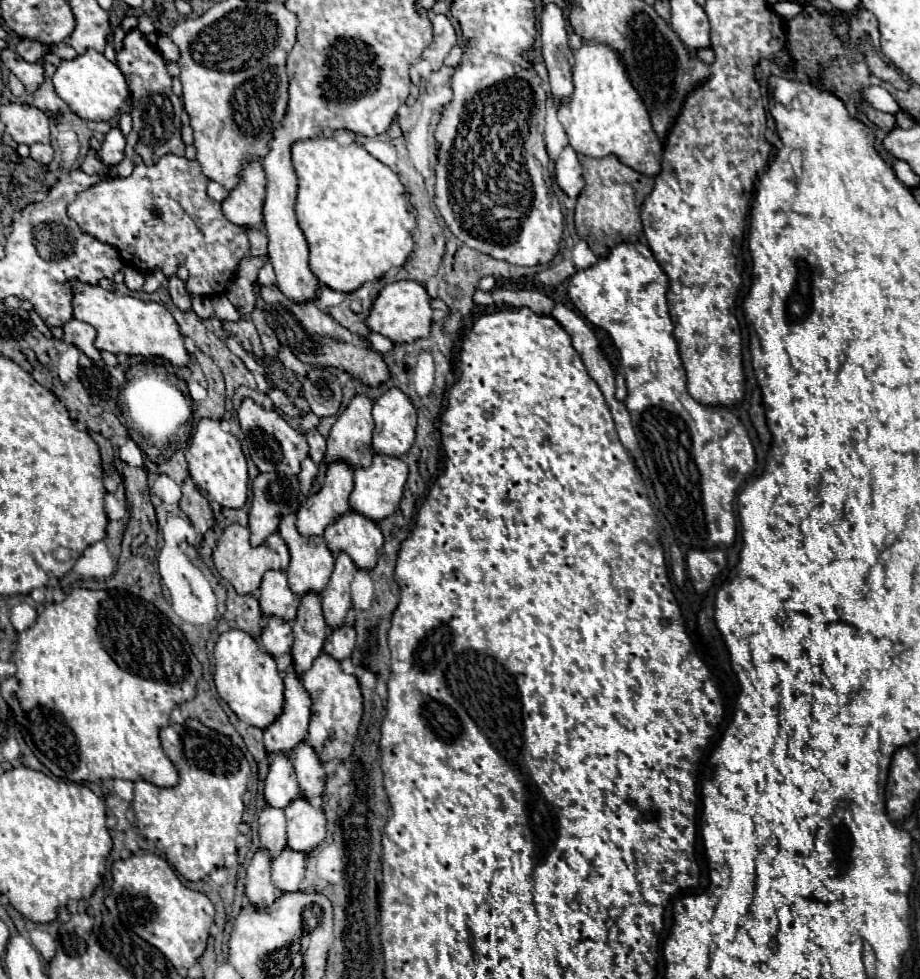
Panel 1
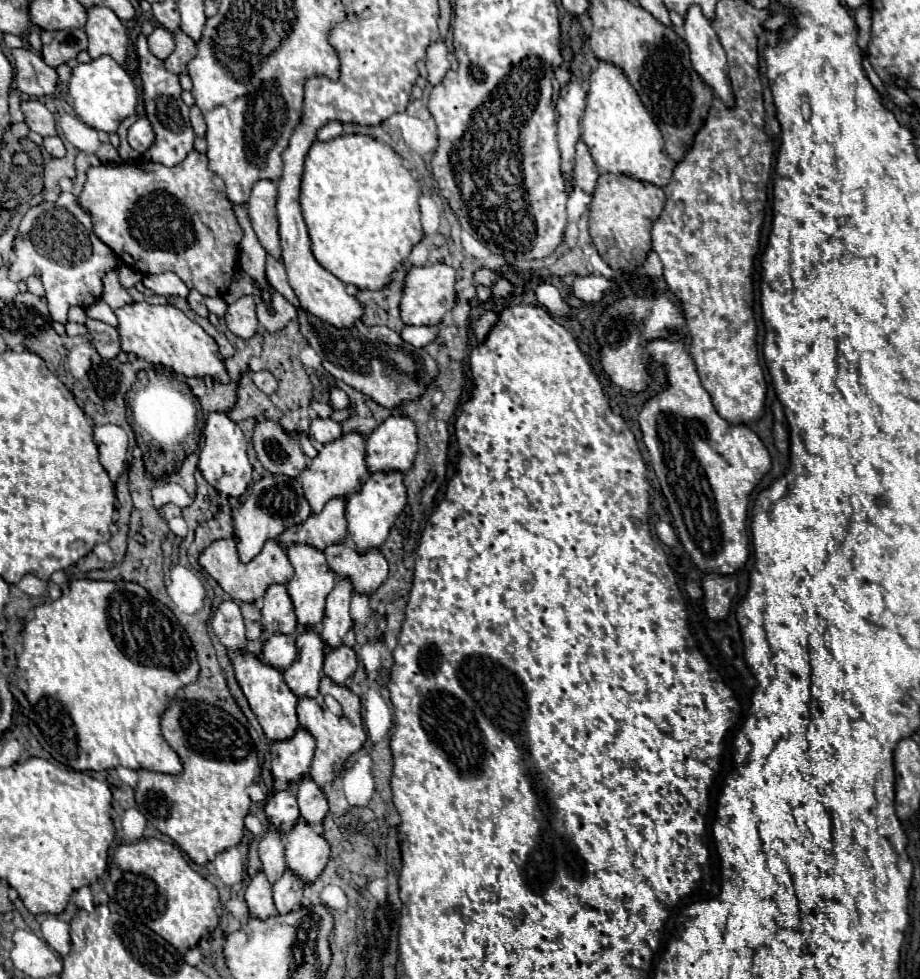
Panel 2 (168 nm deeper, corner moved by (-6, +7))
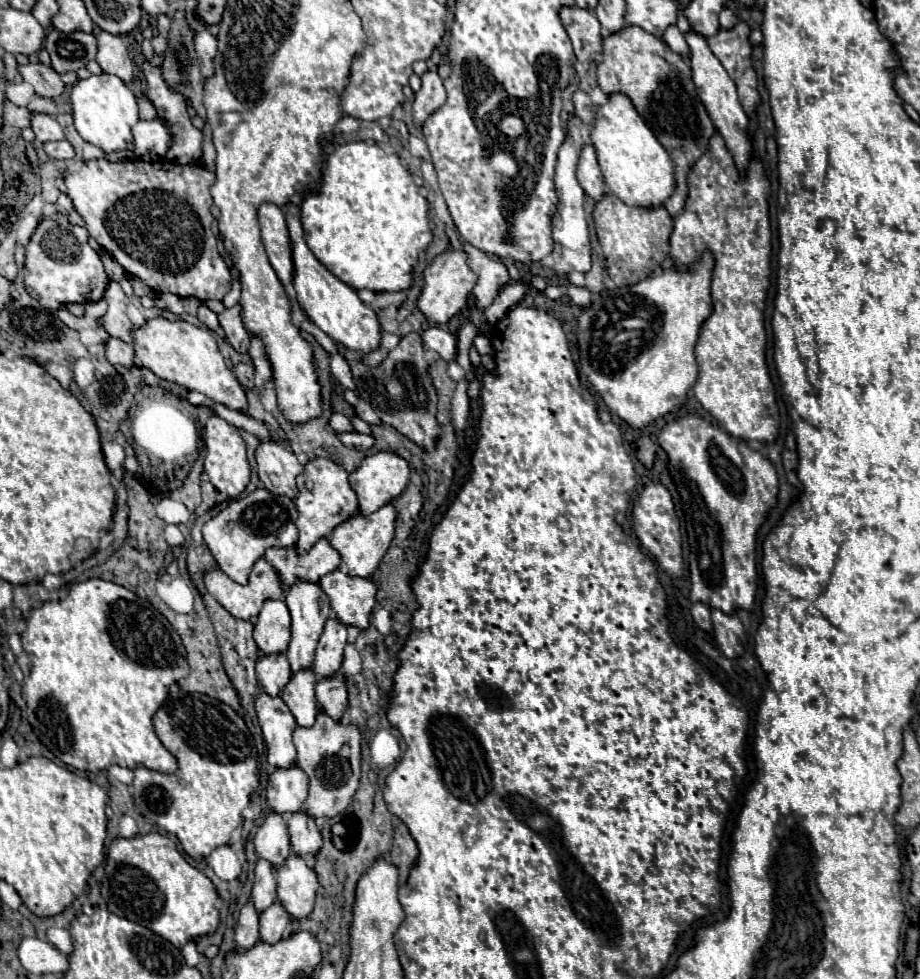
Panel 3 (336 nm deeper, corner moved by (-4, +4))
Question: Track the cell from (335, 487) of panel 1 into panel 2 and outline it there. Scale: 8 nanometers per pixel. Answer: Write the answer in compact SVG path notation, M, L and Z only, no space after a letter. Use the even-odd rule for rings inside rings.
M332 498L320 514L310 514L302 524L288 528L280 538L280 546L286 550L294 544L310 544L318 550L326 550L330 544L340 544L346 540L346 516L344 516L344 498Z

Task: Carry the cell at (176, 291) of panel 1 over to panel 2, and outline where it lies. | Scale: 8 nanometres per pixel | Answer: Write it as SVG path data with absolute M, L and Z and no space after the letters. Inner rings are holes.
M190 290L190 296L188 296L188 304L192 306L192 310L198 314L198 316L208 316L210 312L208 312L208 308L206 308L206 304L204 304L204 296L200 294L200 292L196 292L196 290Z

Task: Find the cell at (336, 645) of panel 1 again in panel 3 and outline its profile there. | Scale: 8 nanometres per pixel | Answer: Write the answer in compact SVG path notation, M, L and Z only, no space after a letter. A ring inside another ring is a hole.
M338 675L324 677L316 683L316 699L318 707L324 709L330 717L340 719L346 705L348 705L348 693L346 693L346 681Z

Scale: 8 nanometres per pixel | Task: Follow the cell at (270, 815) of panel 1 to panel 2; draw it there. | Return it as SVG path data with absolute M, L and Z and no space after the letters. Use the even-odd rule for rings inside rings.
M270 828L268 834L264 834L264 838L258 844L258 854L262 860L262 872L266 874L268 882L274 884L286 870L282 834L276 828Z

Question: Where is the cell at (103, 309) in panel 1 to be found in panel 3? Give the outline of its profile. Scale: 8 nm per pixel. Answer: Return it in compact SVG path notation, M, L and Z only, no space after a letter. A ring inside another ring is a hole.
M154 317L148 319L142 327L134 327L130 335L134 341L134 359L160 379L178 383L190 391L200 391L212 401L226 405L228 409L246 409L244 389L240 387L232 371L226 367L226 359L222 357L216 339L210 331L204 331L186 321L168 321L164 317Z

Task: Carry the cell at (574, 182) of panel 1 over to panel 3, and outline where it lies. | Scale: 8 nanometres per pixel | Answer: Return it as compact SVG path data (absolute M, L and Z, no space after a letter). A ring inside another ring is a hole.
M584 145L578 157L578 167L576 167L576 177L580 187L588 197L598 201L606 193L606 185L602 179L602 171L598 167L596 151L592 145Z

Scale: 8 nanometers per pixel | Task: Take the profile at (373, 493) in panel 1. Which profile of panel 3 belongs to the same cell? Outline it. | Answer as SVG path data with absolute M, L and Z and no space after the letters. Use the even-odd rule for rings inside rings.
M386 503L384 507L380 507L378 511L374 511L370 515L364 515L362 511L358 511L352 517L348 517L346 521L342 521L340 525L336 525L336 529L332 531L332 537L330 537L330 545L334 549L338 549L338 553L342 557L342 567L346 569L348 575L370 577L374 573L374 569L382 561L382 557L394 537L394 521L396 521L396 509L392 503Z

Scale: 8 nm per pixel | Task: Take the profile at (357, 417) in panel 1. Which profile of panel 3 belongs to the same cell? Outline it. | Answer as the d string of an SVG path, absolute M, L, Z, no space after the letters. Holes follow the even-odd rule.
M314 457L312 461L308 461L306 469L302 475L296 477L298 483L298 491L300 495L296 497L296 505L298 505L298 551L306 553L320 537L330 537L334 525L338 525L338 521L344 521L346 517L350 517L350 513L358 511L358 497L354 493L354 489L350 487L348 481L348 471L342 467L342 463L328 459L328 457ZM304 479L312 479L314 481L314 489L306 489L304 487Z

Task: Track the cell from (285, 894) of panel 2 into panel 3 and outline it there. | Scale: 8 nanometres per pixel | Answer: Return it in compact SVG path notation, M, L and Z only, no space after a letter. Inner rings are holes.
M276 901L266 911L262 911L259 921L260 939L264 939L266 943L274 943L278 939L289 937L292 933L300 931L300 927L302 927L298 920L294 920L288 915L288 911L284 909L284 905L280 901Z

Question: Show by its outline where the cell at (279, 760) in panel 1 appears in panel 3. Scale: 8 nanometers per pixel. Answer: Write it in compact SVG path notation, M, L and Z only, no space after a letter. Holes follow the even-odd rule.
M272 811L264 819L254 837L254 847L258 857L266 857L266 861L270 861L274 867L282 865L282 861L292 853L288 825L282 813Z

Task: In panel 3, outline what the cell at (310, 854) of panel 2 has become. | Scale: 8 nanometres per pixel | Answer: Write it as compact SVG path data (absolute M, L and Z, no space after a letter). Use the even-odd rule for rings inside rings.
M292 853L276 871L278 899L286 905L286 911L294 919L306 917L314 907L314 895L318 891L316 871L298 853Z

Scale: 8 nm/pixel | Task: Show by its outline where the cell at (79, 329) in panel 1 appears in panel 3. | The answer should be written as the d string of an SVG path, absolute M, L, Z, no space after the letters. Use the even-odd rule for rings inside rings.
M110 337L106 341L106 359L112 363L112 365L124 365L124 367L132 367L134 365L134 347L122 339L116 339L116 337Z

